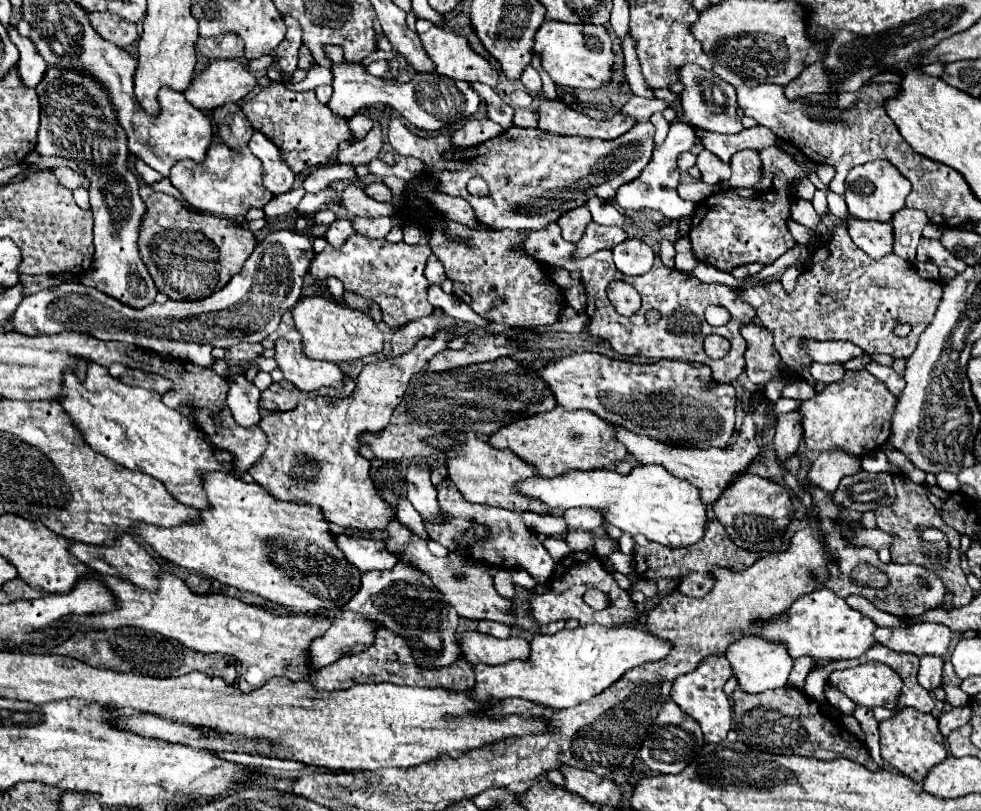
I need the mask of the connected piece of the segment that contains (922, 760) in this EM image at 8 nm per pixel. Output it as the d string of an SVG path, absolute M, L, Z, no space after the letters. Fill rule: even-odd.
M902 708L894 712L894 716L882 720L878 728L882 758L912 780L922 780L932 766L940 764L948 756L944 736L938 730L938 720L932 714L920 714L918 710Z

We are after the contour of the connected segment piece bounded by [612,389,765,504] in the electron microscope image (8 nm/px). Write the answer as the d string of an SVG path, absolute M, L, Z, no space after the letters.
M763 389L756 390L752 395L751 403L746 412L738 438L730 446L724 446L724 450L720 450L720 448L708 448L708 450L700 450L700 448L680 448L680 446L664 444L664 442L654 440L654 438L648 438L648 436L632 434L628 428L616 426L616 424L612 424L612 428L616 432L616 438L628 448L628 452L634 456L636 462L664 466L670 474L674 474L674 476L690 482L692 486L696 486L700 490L700 500L704 504L712 504L722 494L722 490L734 480L736 474L746 472L746 468L752 462L752 458L758 456L758 452L760 452L760 448L758 448L755 440L755 422L752 417L756 406L763 398L765 398Z

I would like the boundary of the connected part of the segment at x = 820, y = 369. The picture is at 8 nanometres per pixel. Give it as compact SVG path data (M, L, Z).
M814 362L812 368L810 368L810 374L814 380L818 382L824 382L824 384L832 384L834 380L840 380L844 376L844 366L842 364L818 364Z

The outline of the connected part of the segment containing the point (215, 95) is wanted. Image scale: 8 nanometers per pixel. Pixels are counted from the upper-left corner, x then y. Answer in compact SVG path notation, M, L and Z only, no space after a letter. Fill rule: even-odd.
M214 60L192 80L184 96L194 108L212 112L226 102L240 102L254 86L256 78L238 60Z

